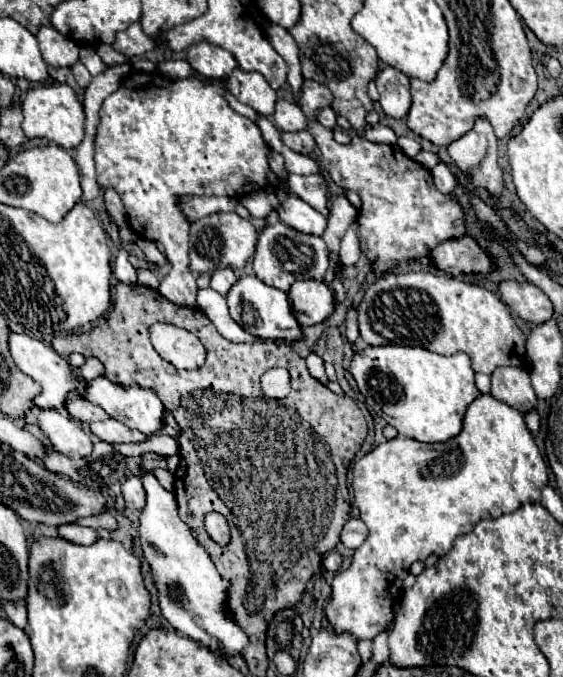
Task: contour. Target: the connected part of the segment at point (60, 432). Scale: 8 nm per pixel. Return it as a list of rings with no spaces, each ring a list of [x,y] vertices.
[[[42,410],[38,416],[38,426],[58,452],[70,458],[90,456],[94,444],[82,430],[82,424],[70,416],[60,414],[58,410]]]

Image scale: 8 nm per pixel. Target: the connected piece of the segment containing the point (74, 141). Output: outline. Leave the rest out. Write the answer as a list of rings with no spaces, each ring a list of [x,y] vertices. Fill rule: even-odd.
[[[42,84],[28,90],[22,102],[24,122],[22,130],[28,138],[48,138],[62,148],[76,148],[86,134],[86,116],[80,96],[68,84]]]

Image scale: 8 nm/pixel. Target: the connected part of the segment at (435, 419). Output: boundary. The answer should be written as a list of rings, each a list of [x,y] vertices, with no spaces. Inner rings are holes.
[[[366,346],[350,362],[366,406],[382,416],[398,434],[418,442],[446,442],[462,430],[466,406],[480,394],[474,386],[474,370],[464,352],[442,356],[416,346]]]

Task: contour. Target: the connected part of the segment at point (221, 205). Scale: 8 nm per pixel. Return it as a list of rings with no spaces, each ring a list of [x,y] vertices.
[[[206,196],[206,198],[184,198],[184,212],[190,220],[200,220],[204,216],[216,214],[216,212],[232,212],[236,206],[236,200],[230,196]]]

